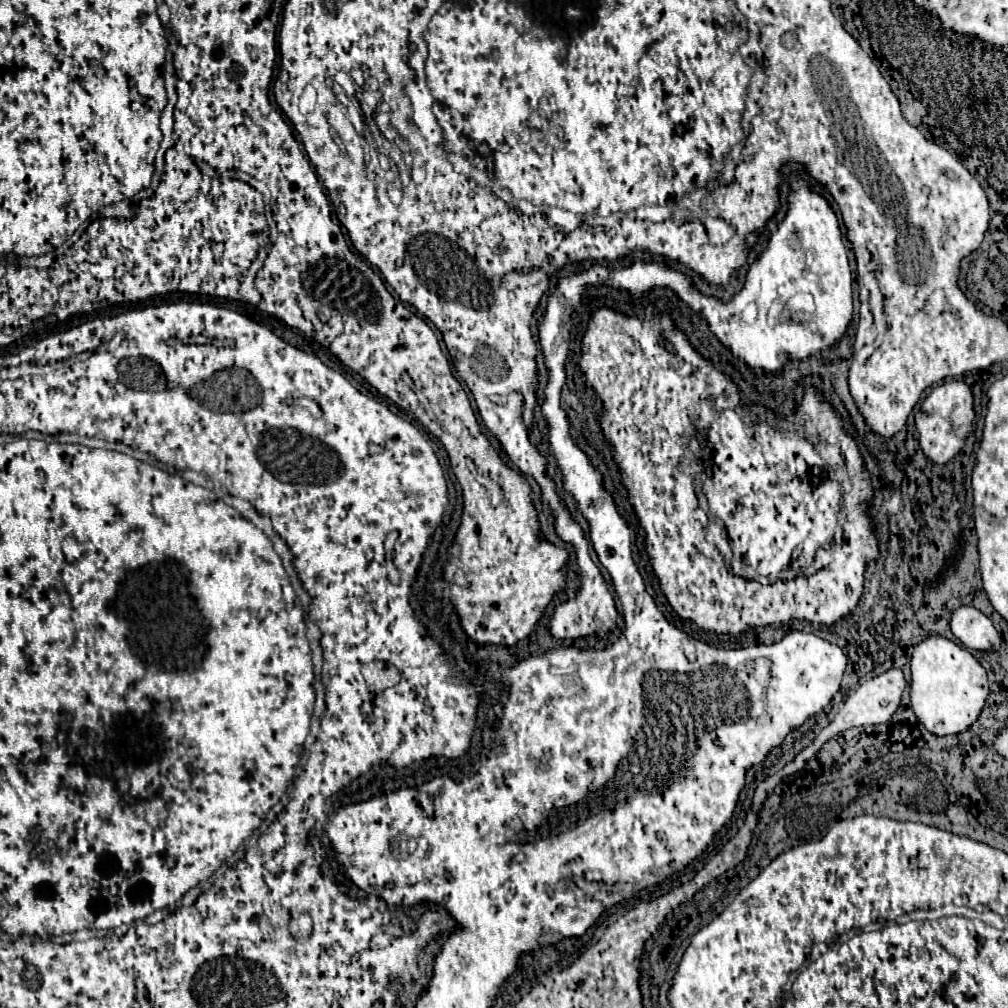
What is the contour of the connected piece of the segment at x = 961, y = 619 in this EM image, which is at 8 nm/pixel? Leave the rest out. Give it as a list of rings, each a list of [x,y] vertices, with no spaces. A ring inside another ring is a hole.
[[[960,606],[954,610],[950,628],[952,634],[970,650],[988,652],[1000,648],[1000,634],[994,628],[992,620],[974,606]]]

